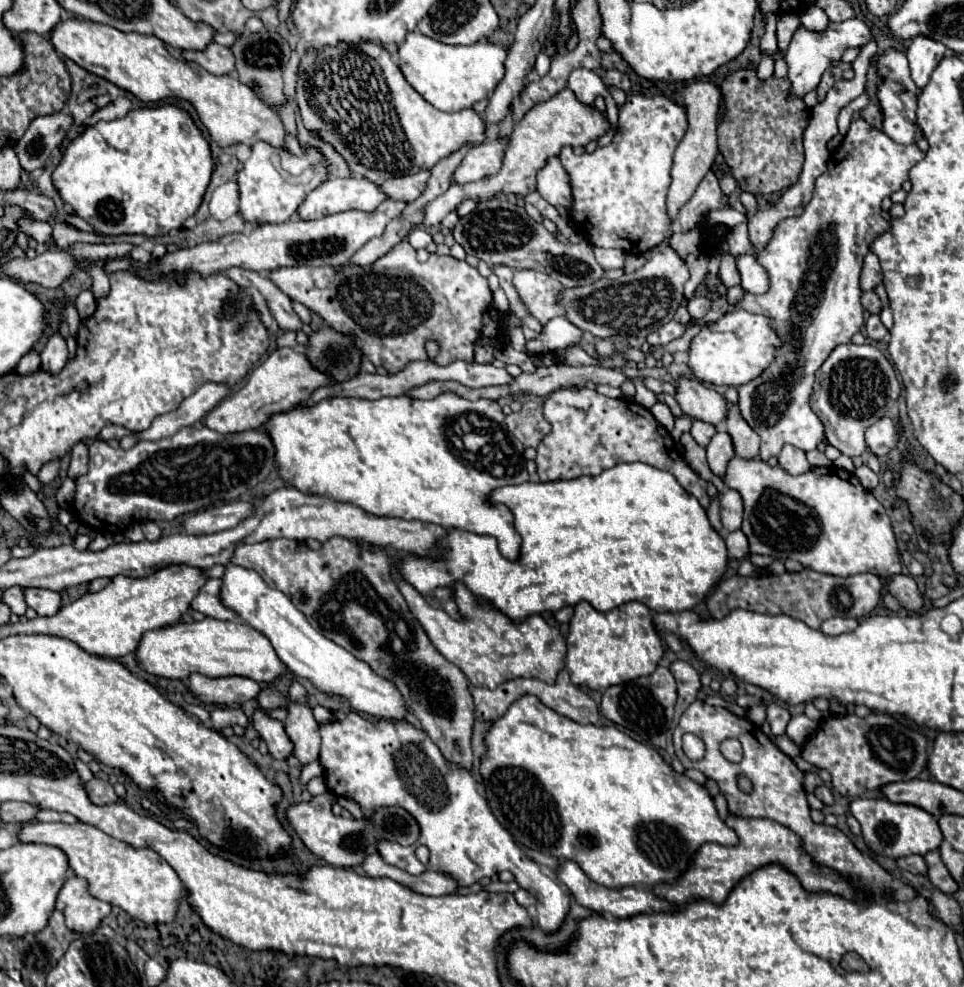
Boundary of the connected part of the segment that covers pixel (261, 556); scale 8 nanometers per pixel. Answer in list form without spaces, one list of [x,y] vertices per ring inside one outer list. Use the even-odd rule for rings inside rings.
[[[339,536],[325,542],[319,550],[311,550],[299,540],[277,538],[237,546],[231,562],[247,570],[257,570],[263,582],[281,590],[315,630],[349,650],[355,658],[361,658],[381,678],[389,678],[405,698],[409,712],[439,746],[445,760],[457,762],[467,770],[471,768],[475,704],[469,692],[469,680],[453,662],[439,654],[423,626],[417,626],[415,614],[391,578],[387,550],[371,550]]]

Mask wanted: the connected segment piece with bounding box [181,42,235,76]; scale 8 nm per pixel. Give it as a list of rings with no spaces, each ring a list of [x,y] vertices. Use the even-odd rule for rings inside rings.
[[[209,44],[205,50],[183,50],[181,56],[185,60],[193,60],[199,66],[203,66],[211,74],[229,74],[235,68],[235,58],[227,46],[221,44]]]

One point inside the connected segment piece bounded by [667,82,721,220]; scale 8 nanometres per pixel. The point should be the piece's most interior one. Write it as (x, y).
(695, 155)

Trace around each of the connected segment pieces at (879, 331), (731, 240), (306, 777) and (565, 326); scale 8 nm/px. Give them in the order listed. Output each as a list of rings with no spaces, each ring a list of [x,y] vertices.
[[[871,314],[871,316],[867,318],[865,326],[867,326],[867,336],[873,338],[873,340],[883,340],[883,338],[887,336],[887,330],[885,330],[885,326],[881,324],[881,320],[879,320],[877,314]]]
[[[737,224],[735,228],[731,228],[727,232],[727,244],[731,248],[731,254],[739,254],[739,252],[747,252],[753,254],[753,248],[749,244],[749,236],[747,236],[747,226],[745,224]]]
[[[319,760],[311,762],[310,764],[303,767],[300,774],[300,781],[306,785],[313,777],[319,777],[323,775],[323,767]]]
[[[559,316],[549,320],[537,338],[527,340],[525,350],[531,354],[547,354],[577,344],[579,340],[581,340],[581,330],[571,322],[567,322],[563,316]]]

